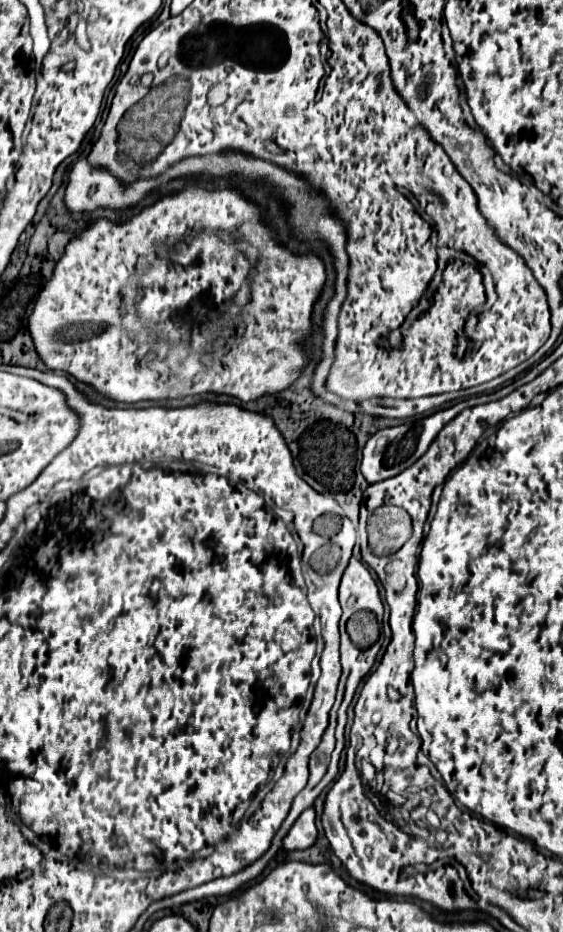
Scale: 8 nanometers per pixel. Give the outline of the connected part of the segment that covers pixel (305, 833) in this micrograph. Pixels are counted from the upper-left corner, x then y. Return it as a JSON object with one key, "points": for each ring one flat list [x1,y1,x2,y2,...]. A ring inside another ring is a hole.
{"points":[[309,807,301,813,301,817,291,827,289,835,283,839,283,849,307,849,317,839,317,827,315,827,315,809]]}

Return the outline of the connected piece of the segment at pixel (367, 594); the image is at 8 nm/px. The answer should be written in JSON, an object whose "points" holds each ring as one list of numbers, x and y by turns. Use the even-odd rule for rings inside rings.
{"points":[[351,559,341,587,339,587,339,603,343,607,343,617,341,619,349,619,351,613,357,611,373,611,375,615,383,615,383,603,379,599,379,589,375,579,371,577,369,569,359,561,359,559]]}

